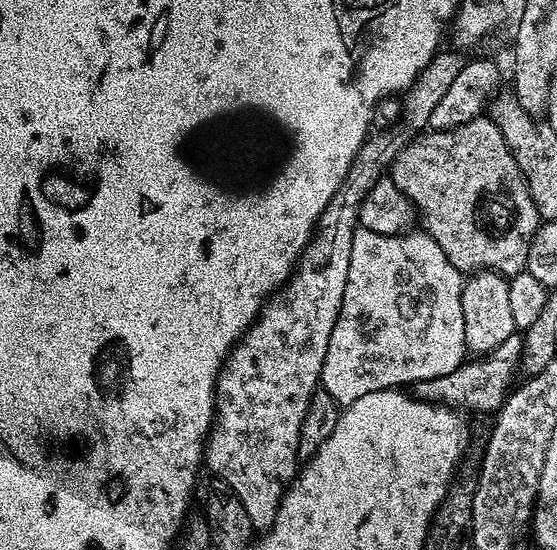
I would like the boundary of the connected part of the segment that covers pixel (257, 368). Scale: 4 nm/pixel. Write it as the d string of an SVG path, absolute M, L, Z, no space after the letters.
M451 49L437 52L415 82L403 96L400 117L384 127L373 126L368 133L362 149L354 157L338 193L330 197L330 205L316 222L312 239L304 247L288 282L269 298L251 327L228 353L216 378L216 413L214 429L209 431L206 440L206 467L216 474L215 478L227 485L242 501L246 514L250 516L253 528L263 533L271 529L280 512L284 492L298 475L298 456L300 453L300 430L302 417L310 409L310 397L314 397L320 387L322 365L326 361L326 345L330 345L330 333L334 333L334 321L342 309L342 293L346 293L346 273L350 273L350 248L354 245L354 233L360 218L360 206L366 193L374 187L374 181L385 178L396 155L429 126L430 114L436 104L450 88L458 76L466 59L461 52Z

